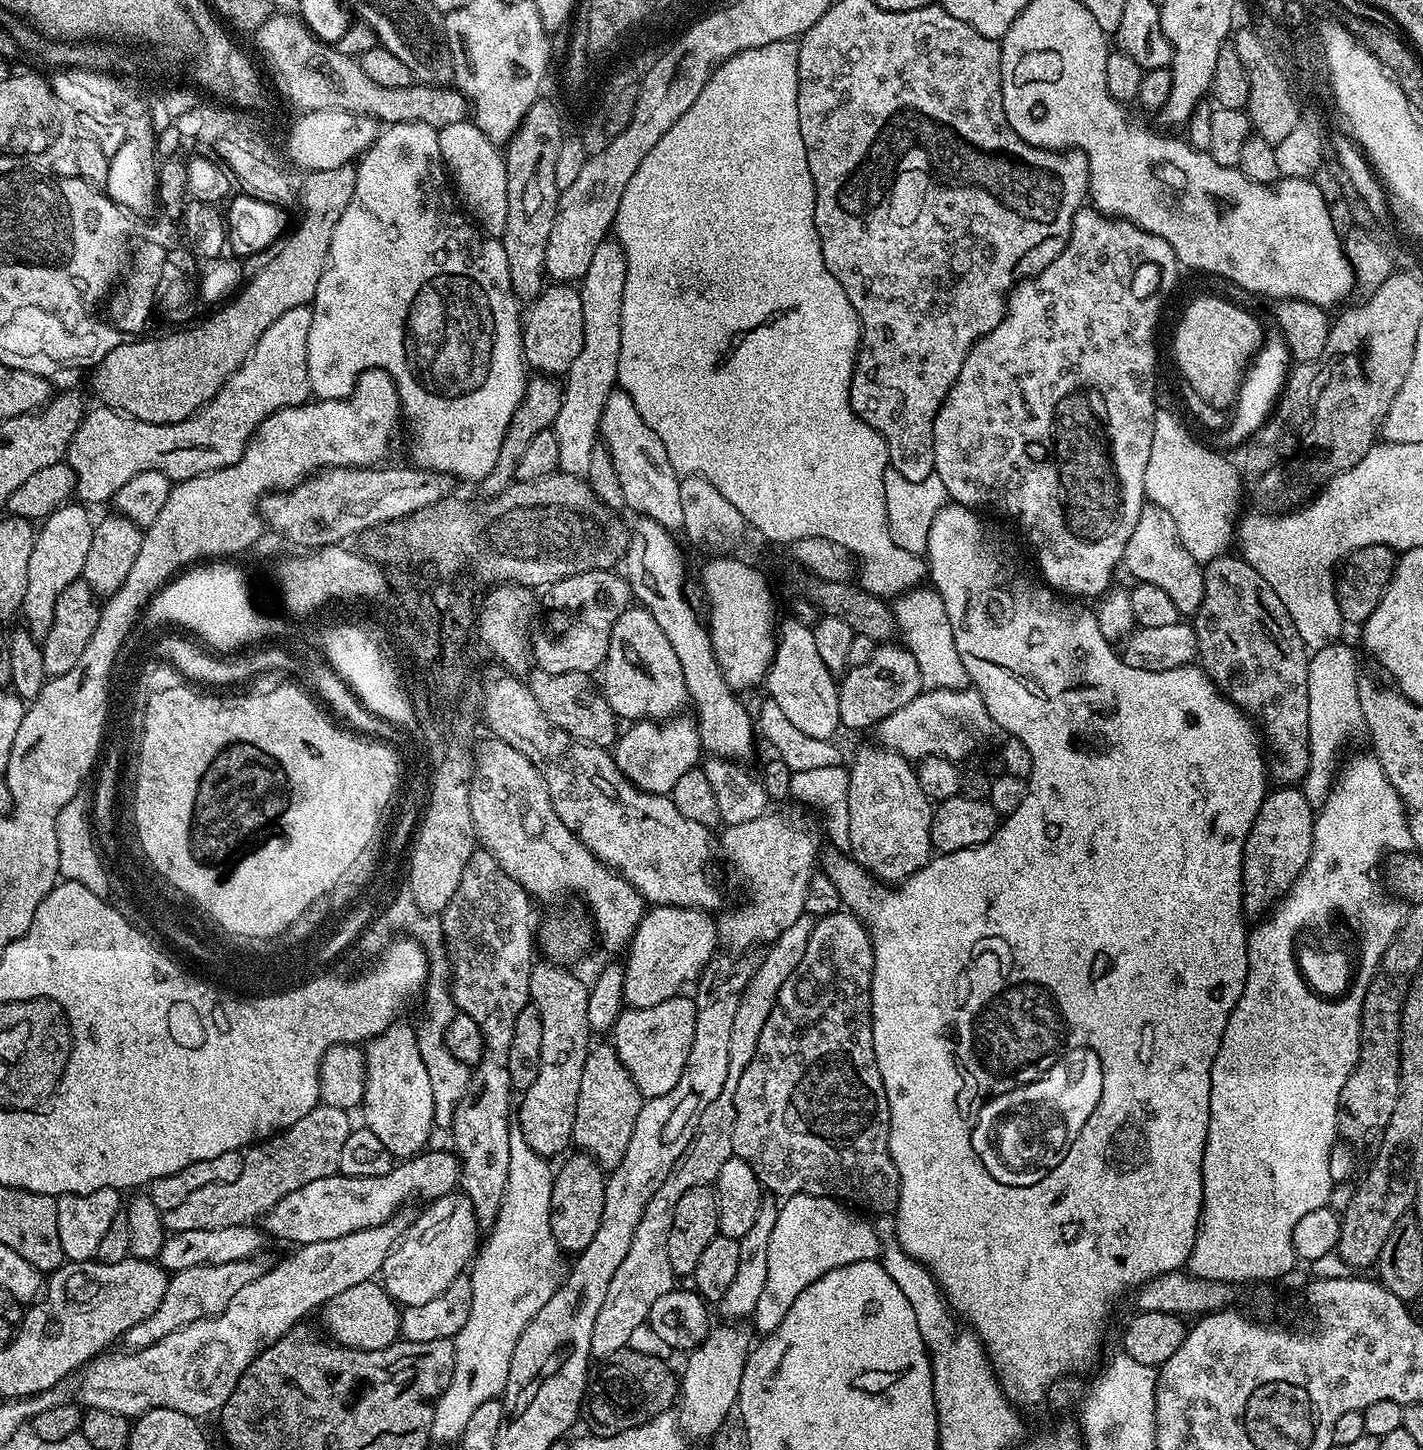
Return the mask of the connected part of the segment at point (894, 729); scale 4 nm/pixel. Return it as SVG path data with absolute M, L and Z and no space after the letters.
M967 686L956 689L921 691L902 710L894 710L878 725L879 743L883 747L919 762L927 756L945 756L948 760L963 762L991 732L994 732L992 716L982 702L982 694Z

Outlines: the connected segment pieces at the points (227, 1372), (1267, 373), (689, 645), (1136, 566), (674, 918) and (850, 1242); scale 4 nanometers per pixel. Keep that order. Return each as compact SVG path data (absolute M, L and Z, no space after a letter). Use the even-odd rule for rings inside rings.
M367 1228L354 1234L342 1234L342 1238L330 1238L326 1242L310 1242L297 1247L293 1256L280 1260L272 1269L261 1271L252 1284L242 1286L234 1298L219 1316L207 1316L205 1320L190 1322L166 1338L135 1350L113 1351L93 1359L83 1369L84 1377L80 1380L79 1403L85 1409L97 1408L103 1412L113 1412L119 1416L135 1418L152 1408L169 1408L193 1418L219 1413L220 1407L228 1401L228 1394L240 1381L240 1376L257 1352L265 1347L266 1342L285 1336L290 1328L301 1323L307 1312L323 1309L330 1298L358 1286L358 1282L373 1279L383 1269L384 1260L393 1251L394 1240L384 1236L385 1229Z
M1275 324L1271 325L1265 331L1265 339L1256 353L1255 359L1252 360L1245 372L1229 424L1217 433L1219 449L1228 450L1224 448L1241 447L1268 420L1282 389L1284 389L1291 364L1292 359L1284 335L1279 327Z
M640 518L631 525L628 538L628 548L624 552L622 561L622 575L632 587L633 597L649 614L658 622L662 634L670 638L670 646L674 646L674 654L678 654L678 662L682 662L682 674L686 678L686 690L691 703L696 703L695 719L700 730L700 746L705 753L721 760L747 761L747 756L752 752L752 734L754 736L754 718L736 701L737 693L728 685L720 664L716 661L716 651L712 649L712 640L708 637L707 629L702 625L702 620L696 617L688 596L684 593L684 564L680 552L672 538L673 533L663 528L658 522L647 518Z
M1149 503L1138 518L1134 534L1130 534L1130 542L1126 542L1122 564L1125 569L1128 567L1133 581L1166 590L1181 614L1195 614L1202 606L1204 568L1182 546L1174 520L1158 505Z
M652 906L640 919L632 943L626 949L624 966L624 1001L630 1008L658 1006L658 1002L666 1002L671 996L681 995L683 984L695 981L704 965L713 957L712 950L718 946L718 924L711 920L707 911L699 908L673 908L671 906Z
M801 1194L787 1197L779 1209L778 1222L774 1222L774 1234L770 1234L768 1271L772 1274L784 1272L784 1288L788 1294L806 1290L806 1286L838 1266L875 1260L881 1255L882 1245L875 1227L869 1221L867 1224L863 1215L857 1214L841 1201L828 1196Z

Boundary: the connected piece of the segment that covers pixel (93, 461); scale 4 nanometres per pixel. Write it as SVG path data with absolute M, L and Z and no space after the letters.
M307 304L294 310L286 310L282 318L270 322L242 366L221 386L220 393L208 401L196 415L177 424L142 422L103 406L96 406L93 412L92 409L85 411L66 457L66 462L76 472L75 495L85 505L93 506L92 504L100 504L103 500L111 501L116 492L122 490L122 486L126 486L126 482L130 482L130 478L134 478L134 474L139 472L156 470L164 473L169 480L179 482L201 476L204 472L217 472L219 468L238 462L256 428L270 413L279 408L293 408L309 403L312 387L308 381L308 339L313 322L312 309Z

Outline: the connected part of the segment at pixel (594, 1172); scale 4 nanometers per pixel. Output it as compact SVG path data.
M575 1154L560 1169L555 1169L552 1178L552 1195L550 1203L552 1206L552 1217L550 1226L552 1236L565 1253L579 1254L586 1246L590 1246L590 1238L598 1231L598 1222L602 1218L602 1202L604 1201L604 1182L606 1179L605 1169L601 1168L591 1156Z

